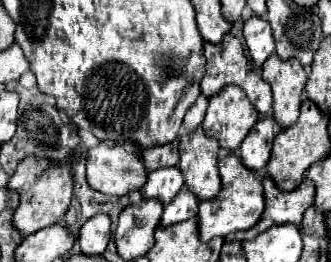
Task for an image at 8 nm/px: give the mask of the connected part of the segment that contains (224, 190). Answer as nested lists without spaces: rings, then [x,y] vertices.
[[[225,156],[219,160],[219,176],[221,176],[221,192],[199,204],[197,212],[197,226],[199,226],[199,240],[209,242],[215,236],[225,238],[231,232],[239,230],[249,230],[255,226],[263,214],[265,198],[263,198],[263,186],[261,180],[247,170],[237,156]]]

